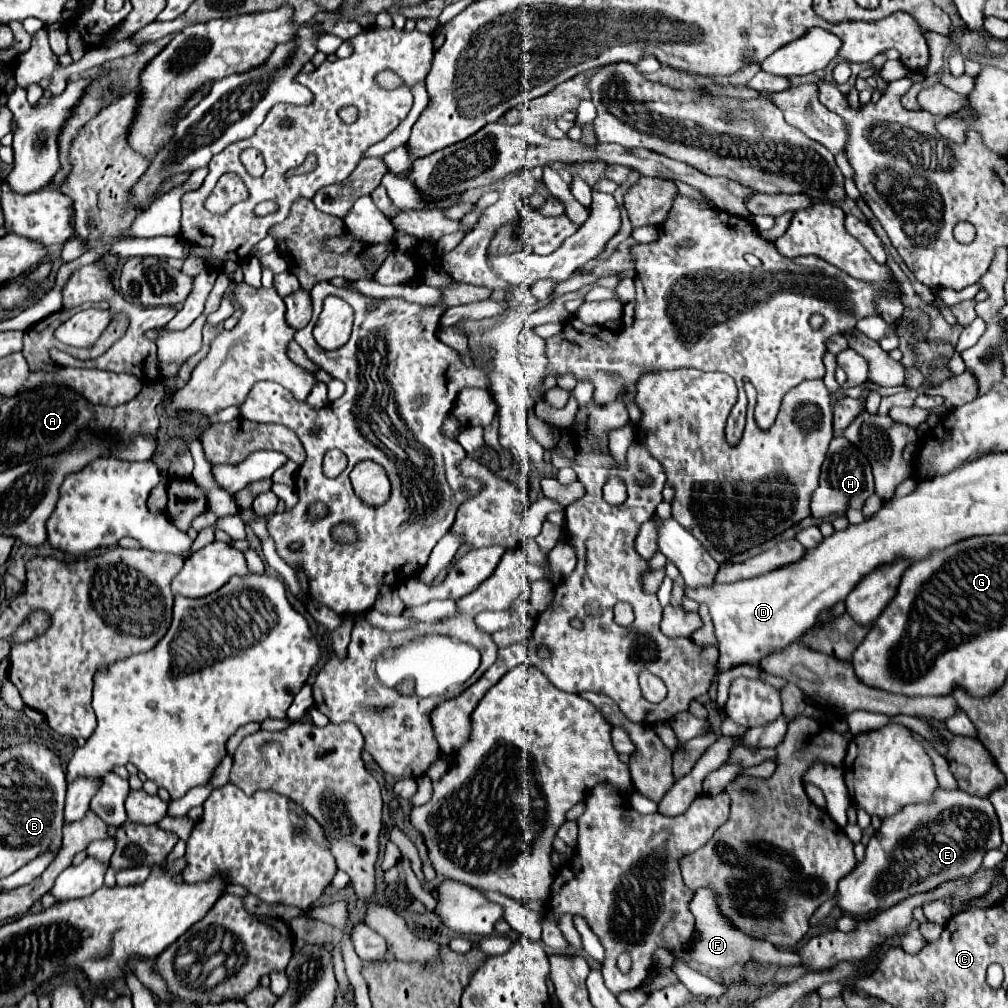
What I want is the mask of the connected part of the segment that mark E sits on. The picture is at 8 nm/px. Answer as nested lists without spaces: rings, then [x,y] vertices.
[[[938,787],[934,791],[932,803],[908,805],[896,815],[882,819],[880,829],[874,831],[874,835],[866,845],[862,863],[838,883],[838,907],[842,915],[866,915],[874,911],[884,911],[884,907],[892,907],[892,903],[900,903],[900,899],[906,899],[908,895],[932,891],[932,887],[938,887],[948,879],[974,875],[982,867],[984,853],[990,849],[998,849],[1000,845],[1002,845],[1000,823],[988,799],[968,795],[966,791],[960,789],[944,791],[942,787]]]

